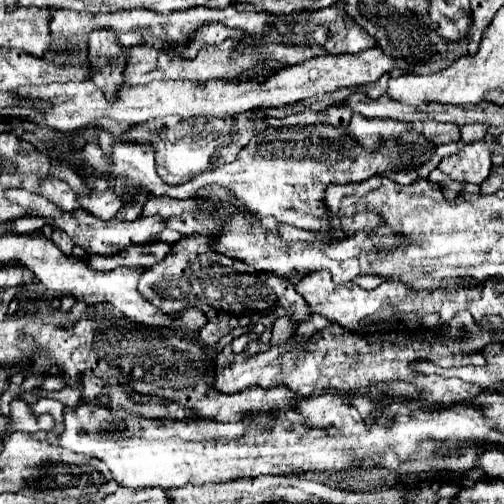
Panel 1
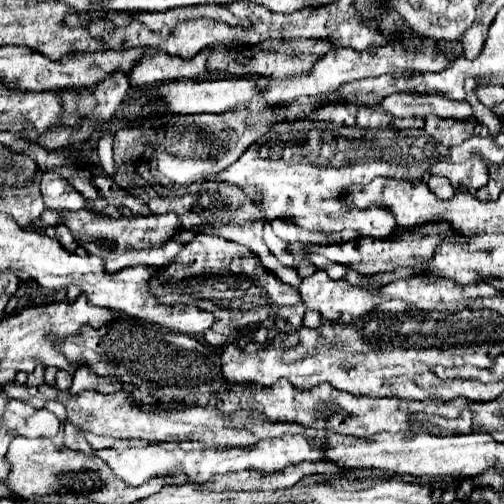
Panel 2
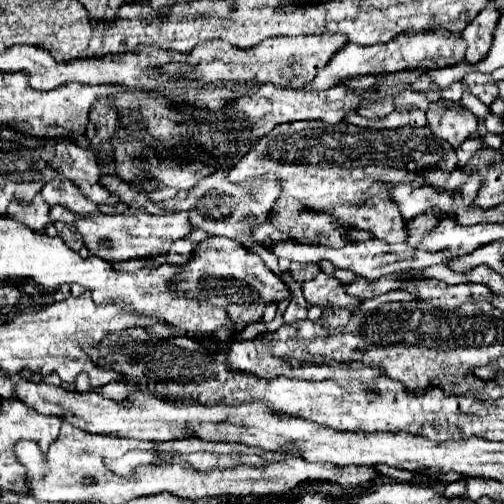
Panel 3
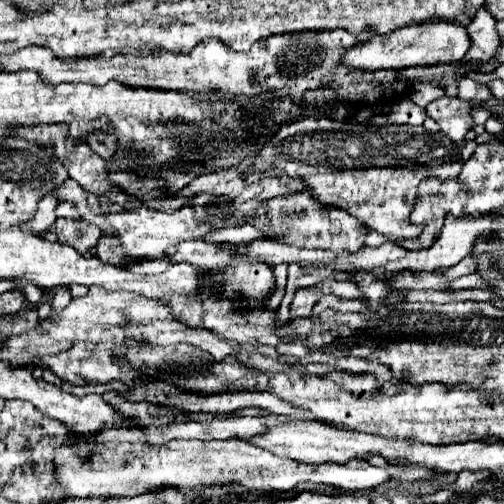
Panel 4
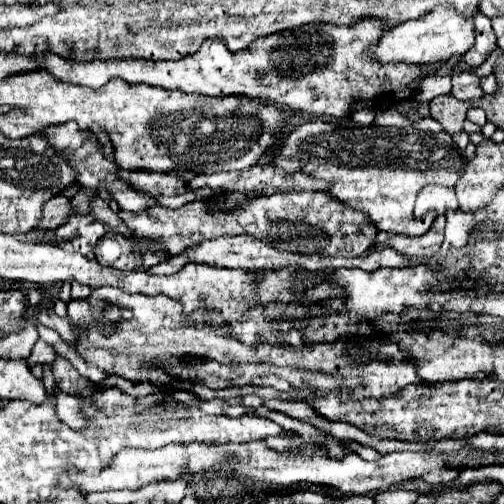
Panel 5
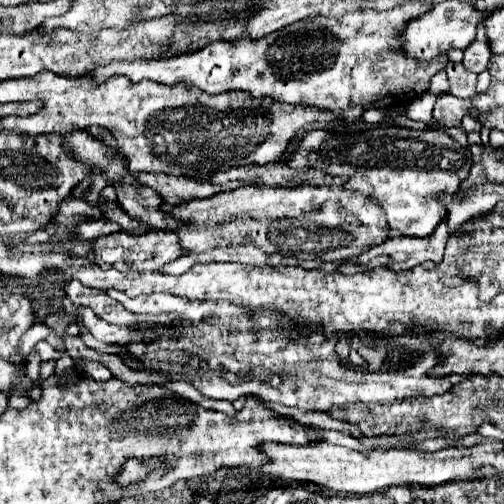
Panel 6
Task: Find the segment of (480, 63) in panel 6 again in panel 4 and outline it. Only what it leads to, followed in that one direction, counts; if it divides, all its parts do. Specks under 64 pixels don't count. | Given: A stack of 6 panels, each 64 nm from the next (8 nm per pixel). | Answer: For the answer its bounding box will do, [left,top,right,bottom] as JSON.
[464,8,500,62]

